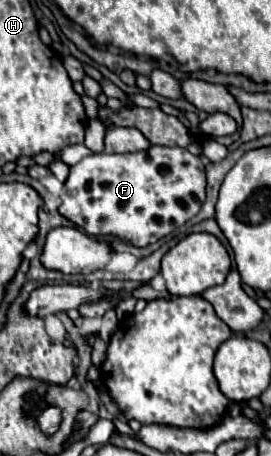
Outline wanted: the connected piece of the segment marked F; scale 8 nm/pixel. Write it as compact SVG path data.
M150 146L140 152L124 152L124 154L108 154L94 152L86 156L82 162L70 166L68 178L64 182L62 192L58 194L60 206L58 212L68 218L78 230L88 236L116 236L136 248L144 248L148 244L158 242L168 236L190 218L194 218L200 206L206 202L206 160L204 156L194 156L188 148L180 146Z

